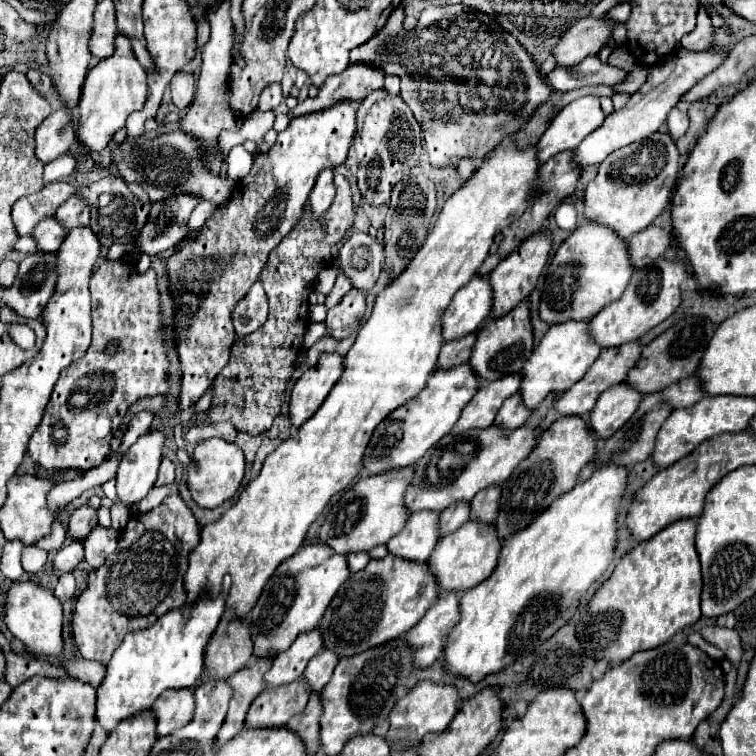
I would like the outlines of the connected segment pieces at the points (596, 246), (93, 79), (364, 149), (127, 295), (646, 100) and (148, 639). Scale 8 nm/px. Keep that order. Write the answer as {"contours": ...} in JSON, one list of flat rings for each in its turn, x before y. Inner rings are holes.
{"contours":[[[585,222,559,246,551,260,541,294,539,318,547,324,591,320,601,308,623,294,623,288,627,288,627,280,633,272,625,242,621,242,615,232,601,228,601,224]],[[115,36,115,52,107,60,101,60,95,68,87,72,83,86,83,100,79,102,77,114,77,142,83,156,101,152,113,140,113,134,125,126,129,114,143,108,147,96,147,74,133,54,131,44,123,36]],[[375,90,357,110,357,132,353,146,359,162,357,188,369,204,381,206,389,200,393,184,417,164,421,154,421,126,413,118,407,104,403,104,401,96,389,96,385,90]],[[125,260,101,262,93,270,89,290,93,318,91,346,83,358,61,372,45,408,45,418,35,430,27,450,31,460,49,474,97,468,109,456,109,440,129,406,139,398,165,394,169,390,169,360,161,340,155,272,139,274],[111,342,117,342,115,356,107,354]],[[677,48,675,52,671,52,671,56,667,56,667,60,659,60,659,64,655,64,649,74,645,84,629,98,627,106,621,110,615,110,613,114,609,114,605,118,605,122,591,132,591,136,587,136,575,150,573,150,573,164,577,168,587,168,591,164,601,164,611,152,643,140,647,136,651,136,653,132,659,130,661,124,665,124,667,114,671,112,671,108,677,106,679,98,689,92,701,78,705,78,707,74,711,74,721,60,727,54,717,54,717,52,689,52,683,48]],[[225,576,223,594,215,600,203,596,191,608,167,612,149,628,125,636,123,644,107,664,107,674,97,688,97,722,107,730,107,734,113,732,121,720,149,710,165,690,189,688,199,678,199,672,203,672,203,646,207,646,207,640,221,620,229,588,231,576]]]}

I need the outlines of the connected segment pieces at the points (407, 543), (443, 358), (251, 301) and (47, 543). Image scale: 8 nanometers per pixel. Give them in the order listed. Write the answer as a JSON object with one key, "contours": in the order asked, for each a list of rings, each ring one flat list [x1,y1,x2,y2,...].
{"contours":[[[417,512,411,514,399,534,387,542,387,552,409,562,425,562,431,548,439,542,437,512]],[[477,332,473,334,467,334,459,340,453,340,451,344,443,344,441,352,439,352,439,360,437,360,437,370,449,370,449,368,455,368,459,364,465,364,469,360,469,352,475,344,475,336]],[[255,282,251,286,251,290,245,294,245,298,235,306,231,318,233,318,233,326,235,326,235,334,239,338,255,332,259,326,265,324,267,320,267,294,263,290,263,284]],[[55,520,55,522,53,522,51,532,49,532,47,536,43,536,35,546,51,554,51,552,57,552,57,550,63,546,63,540,65,540,65,538,67,538,65,528,61,526,61,522,59,522,59,520]]]}

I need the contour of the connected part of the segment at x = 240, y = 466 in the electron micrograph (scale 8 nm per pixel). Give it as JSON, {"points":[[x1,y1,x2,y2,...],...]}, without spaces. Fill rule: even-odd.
{"points":[[211,438,195,446,191,454,191,464,185,466,185,470,187,470,187,486,191,492,191,498,201,508,217,508,225,500,233,498,237,488,241,486,241,480,245,474,245,456,239,446,219,438]]}

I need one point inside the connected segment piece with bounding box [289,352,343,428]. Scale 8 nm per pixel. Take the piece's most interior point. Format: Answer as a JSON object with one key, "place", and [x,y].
{"place":[311,389]}

